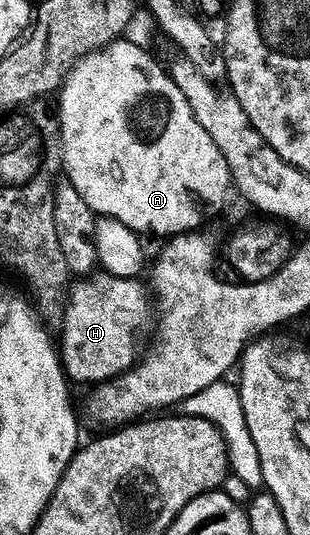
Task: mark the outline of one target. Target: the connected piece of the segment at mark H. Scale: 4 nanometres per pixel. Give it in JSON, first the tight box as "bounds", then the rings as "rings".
{"bounds":[61,273,153,385],"rings":[[[96,273],[80,278],[70,288],[61,328],[61,358],[72,384],[102,385],[135,366],[141,355],[139,338],[153,323],[153,299],[148,288],[141,284],[139,279]]]}

